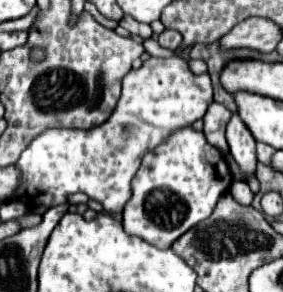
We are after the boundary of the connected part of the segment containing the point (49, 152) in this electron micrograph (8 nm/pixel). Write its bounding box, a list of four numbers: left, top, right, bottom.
[16,57,212,213]

